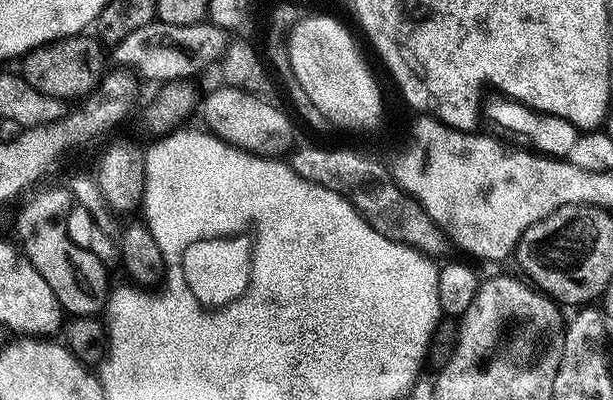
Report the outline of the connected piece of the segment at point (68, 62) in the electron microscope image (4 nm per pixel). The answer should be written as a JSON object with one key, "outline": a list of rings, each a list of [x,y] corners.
{"outline":[[[90,36],[61,38],[31,50],[20,62],[22,65],[20,73],[24,81],[32,84],[32,88],[57,98],[73,100],[73,98],[80,98],[83,95],[84,98],[89,95],[104,77],[101,50],[103,47],[93,37],[92,39],[86,37]]]}

